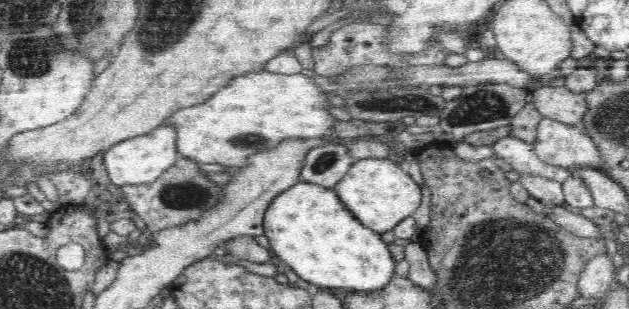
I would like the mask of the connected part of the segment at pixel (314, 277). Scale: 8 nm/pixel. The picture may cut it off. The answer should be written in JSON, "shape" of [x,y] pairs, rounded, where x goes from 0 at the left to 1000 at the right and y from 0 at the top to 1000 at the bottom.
{"shape":[[[474,589],[461,605],[458,605],[452,621],[442,628],[436,638],[436,647],[429,654],[429,667],[423,676],[420,693],[420,754],[429,780],[432,809],[439,819],[439,828],[445,838],[448,851],[461,861],[461,871],[474,890],[480,906],[496,916],[496,929],[507,935],[526,935],[544,932],[553,939],[555,945],[591,945],[607,939],[614,922],[617,922],[623,900],[628,893],[628,841],[617,806],[615,790],[607,780],[607,767],[601,751],[591,748],[582,728],[576,725],[552,673],[550,663],[537,641],[534,618],[529,608],[515,608],[514,602],[506,602],[504,595],[493,595],[491,589]]]}

